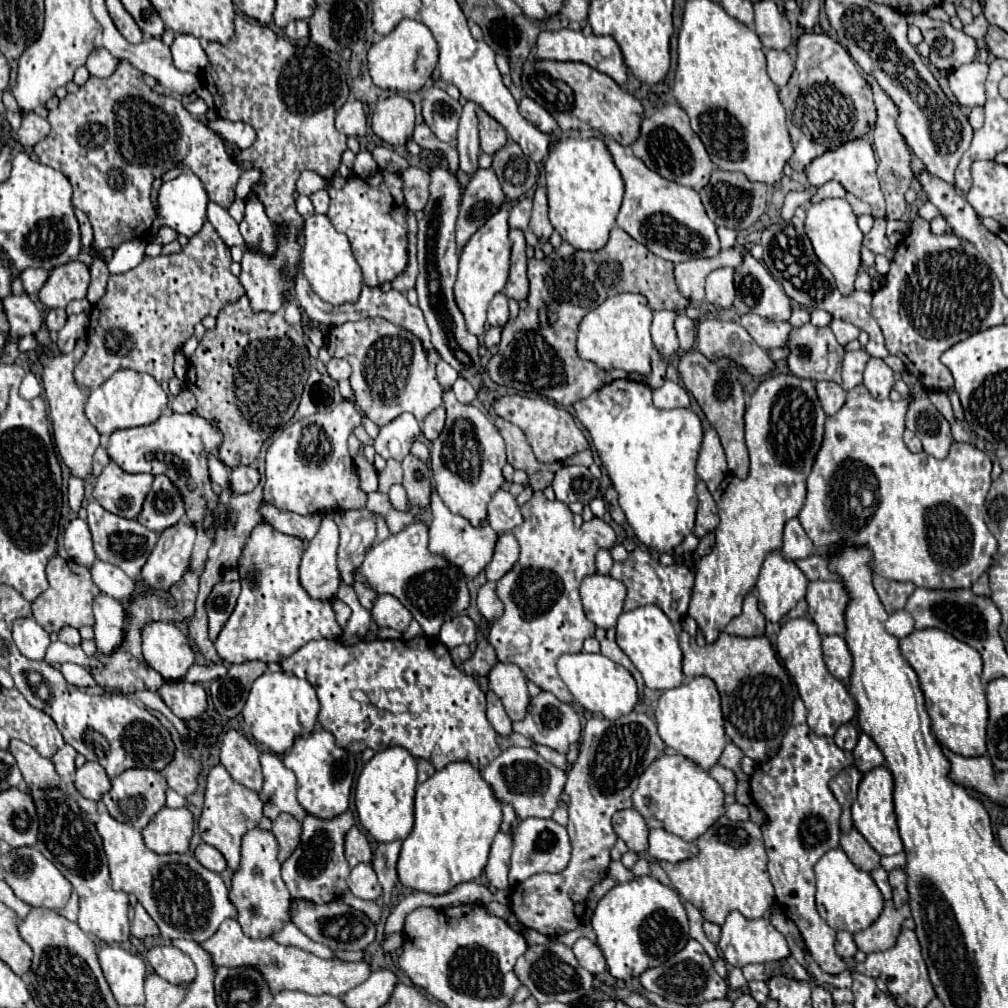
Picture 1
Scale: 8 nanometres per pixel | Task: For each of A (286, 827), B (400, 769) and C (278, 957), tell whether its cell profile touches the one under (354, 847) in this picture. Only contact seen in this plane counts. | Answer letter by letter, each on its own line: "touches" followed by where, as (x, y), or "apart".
A: apart
B: touches (363, 830)
C: apart

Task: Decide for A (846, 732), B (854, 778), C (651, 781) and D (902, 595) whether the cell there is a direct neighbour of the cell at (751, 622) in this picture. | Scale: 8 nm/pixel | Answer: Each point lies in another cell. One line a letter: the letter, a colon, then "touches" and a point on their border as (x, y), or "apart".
A: apart
B: apart
C: apart
D: apart

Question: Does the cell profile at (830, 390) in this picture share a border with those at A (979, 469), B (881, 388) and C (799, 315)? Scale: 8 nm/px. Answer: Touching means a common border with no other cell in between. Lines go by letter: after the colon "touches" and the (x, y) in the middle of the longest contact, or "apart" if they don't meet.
A: touches (841, 406)
B: apart
C: apart

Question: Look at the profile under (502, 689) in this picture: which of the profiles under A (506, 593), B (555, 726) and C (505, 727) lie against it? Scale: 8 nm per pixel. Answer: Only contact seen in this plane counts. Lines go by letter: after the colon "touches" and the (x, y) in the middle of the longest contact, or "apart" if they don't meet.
A: touches (518, 666)
B: touches (526, 713)
C: touches (501, 703)

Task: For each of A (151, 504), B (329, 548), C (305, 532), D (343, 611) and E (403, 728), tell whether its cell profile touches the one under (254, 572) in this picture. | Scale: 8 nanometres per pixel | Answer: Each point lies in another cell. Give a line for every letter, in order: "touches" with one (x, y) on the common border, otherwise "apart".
A: apart
B: touches (301, 584)
C: touches (284, 533)
D: touches (334, 616)
E: touches (305, 644)

